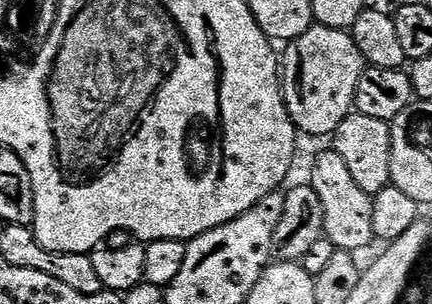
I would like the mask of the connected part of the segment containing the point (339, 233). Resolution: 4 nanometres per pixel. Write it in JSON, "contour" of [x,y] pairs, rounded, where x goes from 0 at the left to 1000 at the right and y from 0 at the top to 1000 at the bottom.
{"contour":[[[757,487],[741,503],[722,546],[713,599],[738,641],[750,694],[748,773],[759,796],[764,789],[766,813],[780,826],[826,829],[824,822],[838,822],[863,803],[868,793],[861,750],[866,655],[824,609],[806,546],[796,536],[796,520],[787,516],[782,500]]]}

